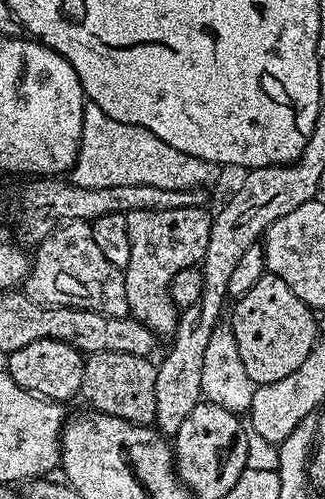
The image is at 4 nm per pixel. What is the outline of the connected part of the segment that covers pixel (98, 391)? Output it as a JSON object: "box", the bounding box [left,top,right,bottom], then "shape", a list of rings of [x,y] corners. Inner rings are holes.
{"box":[79,353,157,425],"shape":[[[93,353],[83,362],[83,374],[81,375],[81,387],[79,388],[82,400],[87,400],[92,410],[105,415],[113,415],[117,419],[125,419],[134,425],[155,424],[155,412],[157,411],[157,365],[154,360],[138,357],[137,355],[125,355],[124,353]]]}

